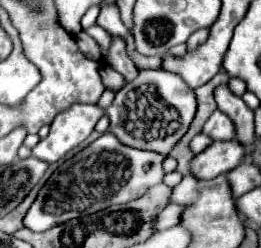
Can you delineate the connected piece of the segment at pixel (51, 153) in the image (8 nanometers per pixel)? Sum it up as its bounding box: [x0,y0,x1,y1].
[32,105,102,163]

